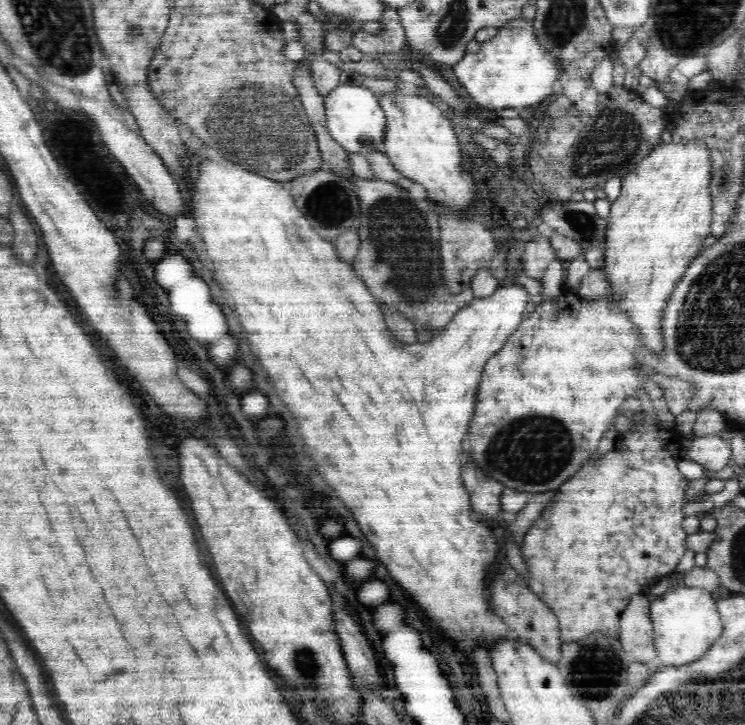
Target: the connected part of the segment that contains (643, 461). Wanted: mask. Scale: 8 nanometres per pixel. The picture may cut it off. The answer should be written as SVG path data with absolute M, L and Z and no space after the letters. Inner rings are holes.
M634 412L634 416L630 418L632 418L630 424L634 424L632 434L618 436L610 452L596 452L576 476L572 476L566 484L562 484L557 489L550 506L544 509L534 525L528 529L519 546L523 561L527 566L527 577L520 581L534 594L537 594L540 600L557 616L562 643L576 642L593 633L602 633L604 636L618 639L621 630L621 616L630 599L640 592L646 592L645 590L650 588L650 585L658 584L658 580L662 580L663 576L670 576L675 568L678 568L678 562L682 560L682 554L684 554L684 541L690 536L690 532L682 528L682 522L686 520L686 492L690 492L690 480L682 475L682 468L678 468L678 462L684 458L683 442L688 436L682 435L674 424L662 424L658 416L646 416L646 412Z

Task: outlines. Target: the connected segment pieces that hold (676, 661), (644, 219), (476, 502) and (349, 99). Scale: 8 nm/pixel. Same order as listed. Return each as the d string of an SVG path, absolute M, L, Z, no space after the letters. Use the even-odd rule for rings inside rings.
M680 586L666 591L649 604L649 616L654 629L654 646L657 658L666 666L688 664L704 656L704 652L722 634L723 622L717 609L717 602L707 590Z
M702 141L687 143L660 143L646 156L638 166L622 180L619 197L611 203L611 210L606 228L606 280L610 283L610 296L622 296L620 310L624 310L632 322L638 326L642 334L642 342L654 350L662 352L662 336L660 336L660 320L666 298L672 294L676 282L682 278L684 270L692 262L692 258L700 252L704 236L711 234L712 195L710 182L712 176L710 149Z
M466 464L462 470L462 478L466 484L466 490L470 492L470 504L473 504L474 512L484 519L496 519L499 514L502 514L500 506L500 496L505 486L488 478L482 470L478 470L472 464Z
M340 83L323 99L330 136L339 142L347 152L365 155L380 150L388 124L386 124L386 115L376 93L368 88Z

